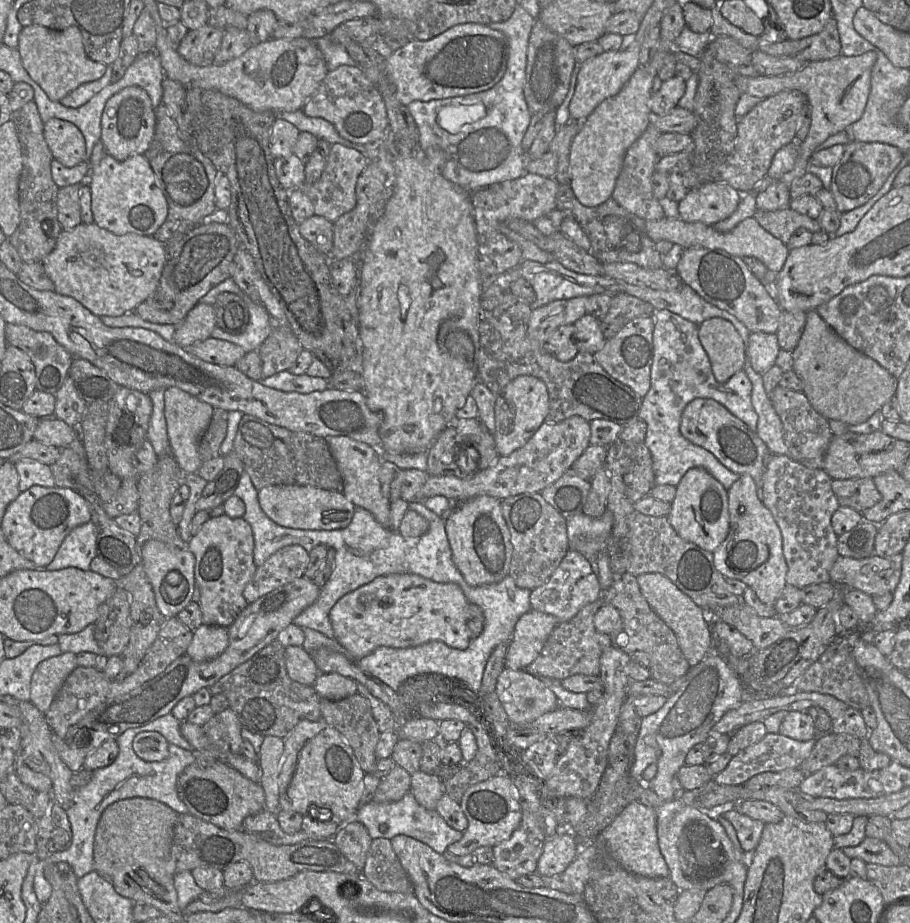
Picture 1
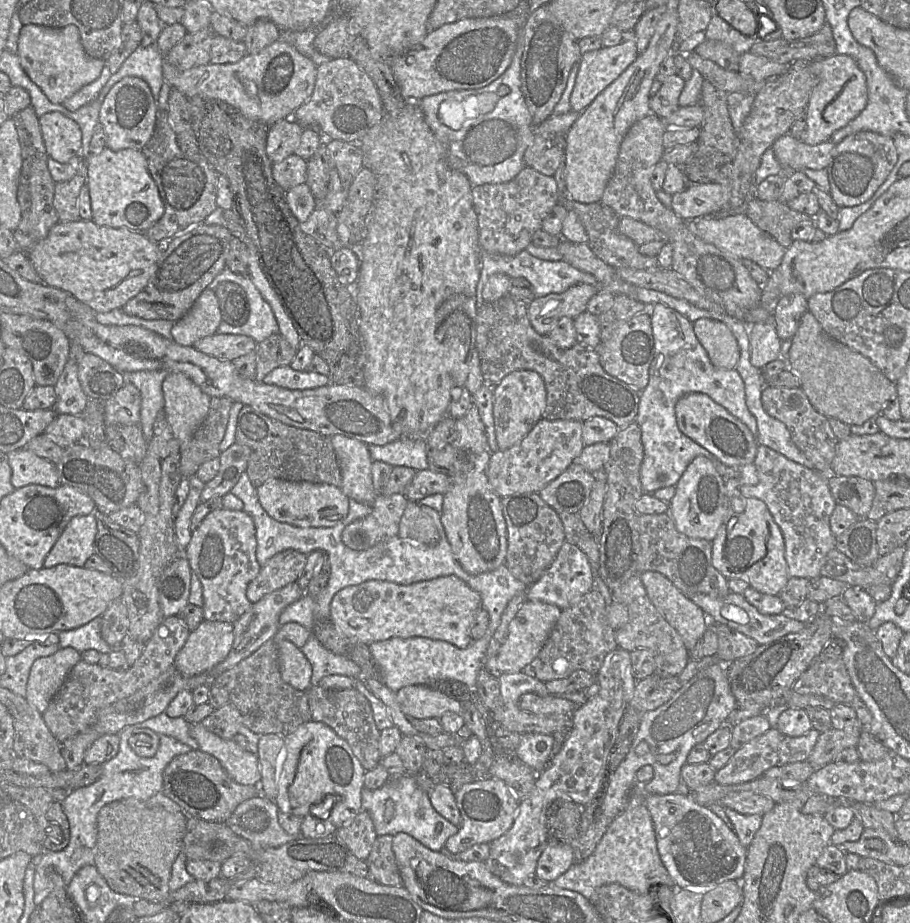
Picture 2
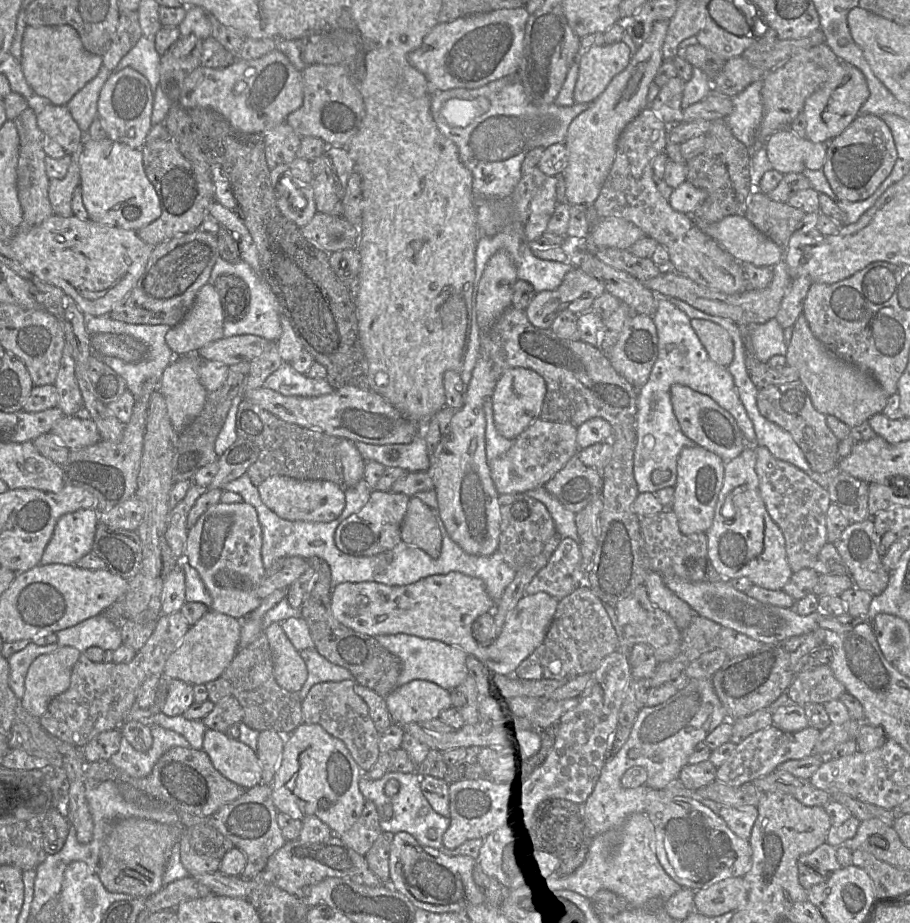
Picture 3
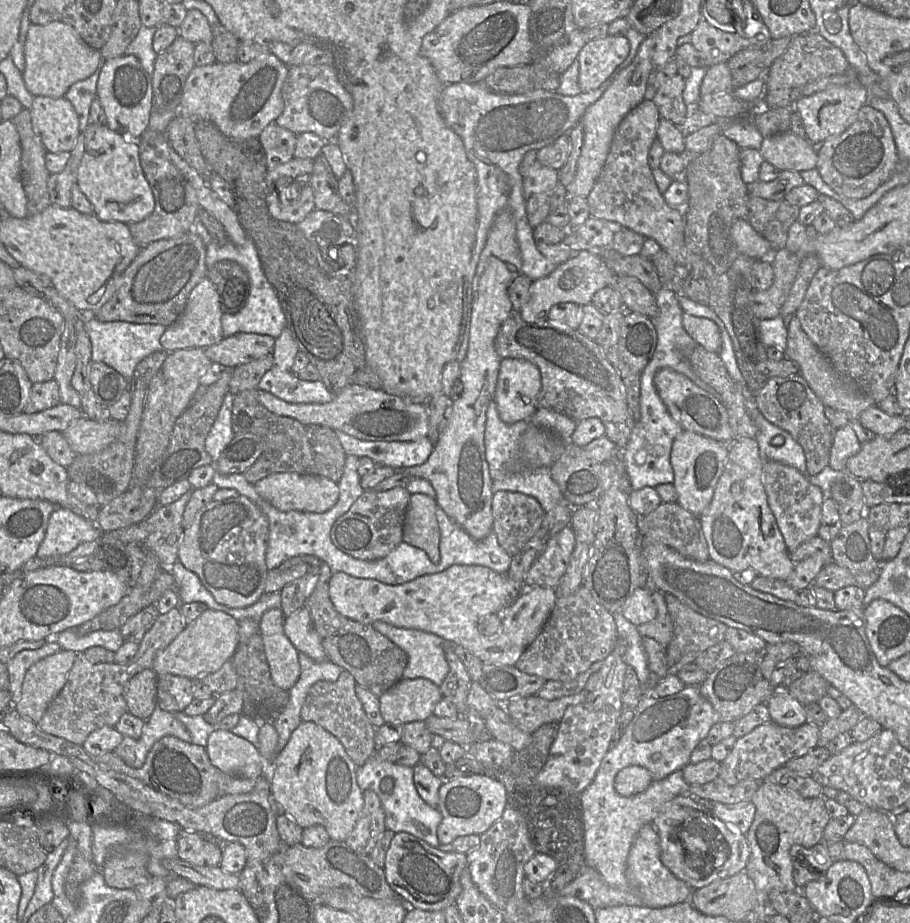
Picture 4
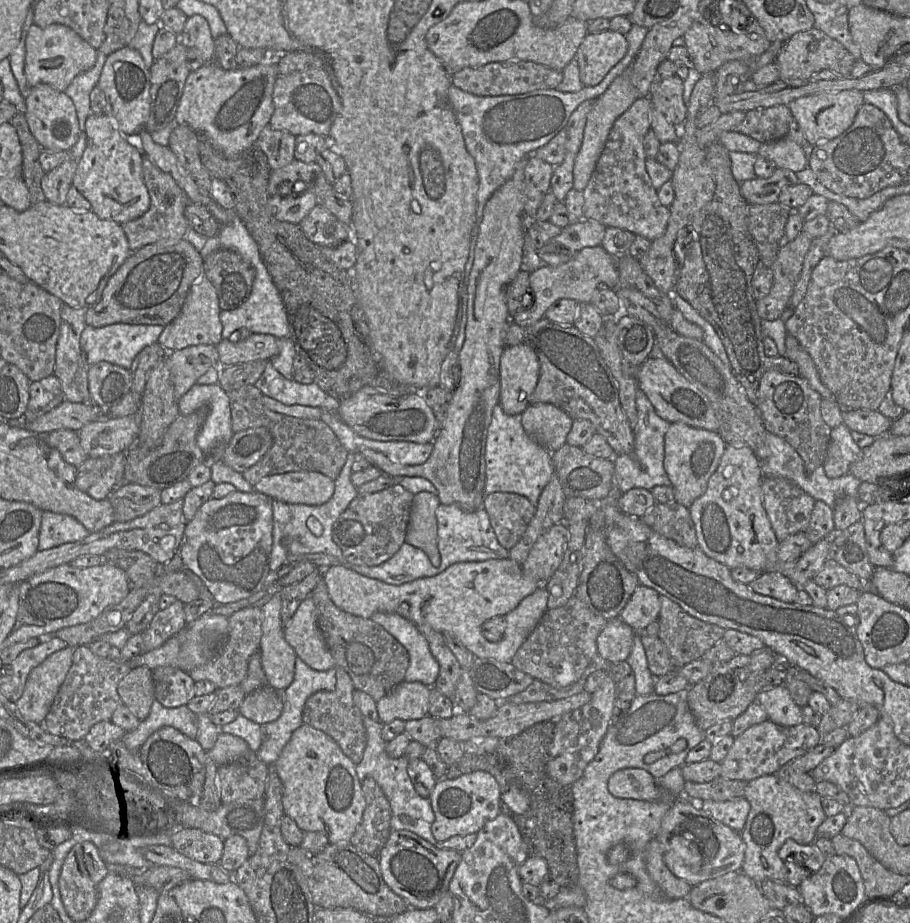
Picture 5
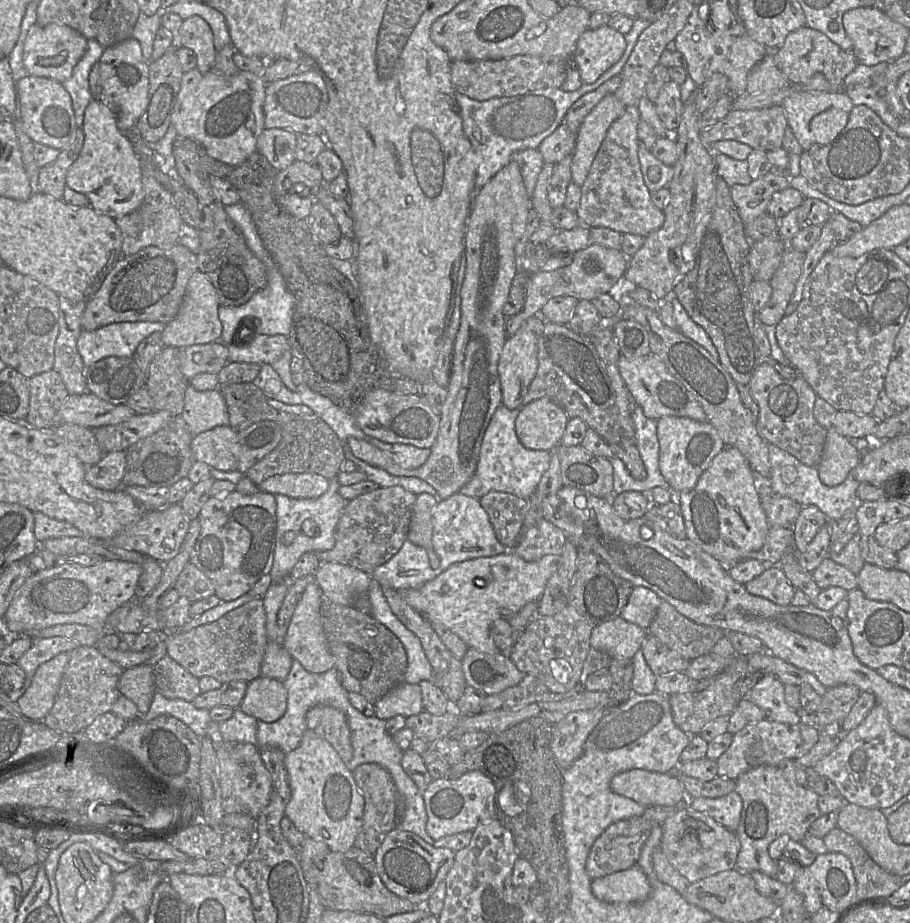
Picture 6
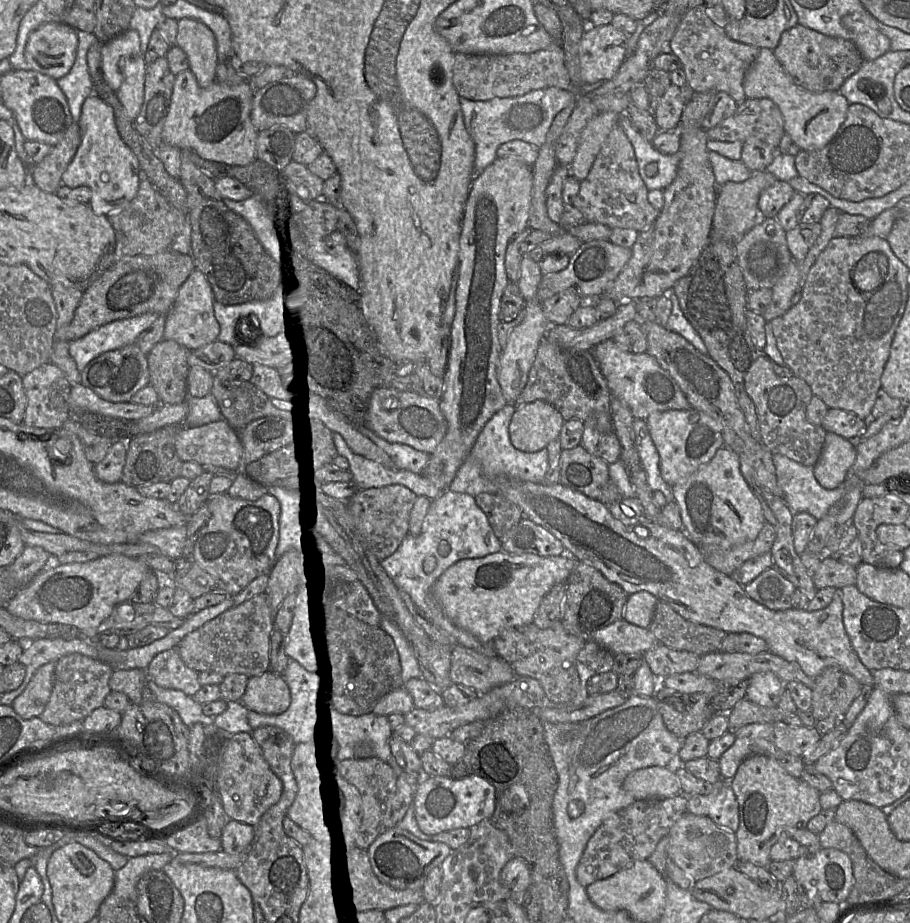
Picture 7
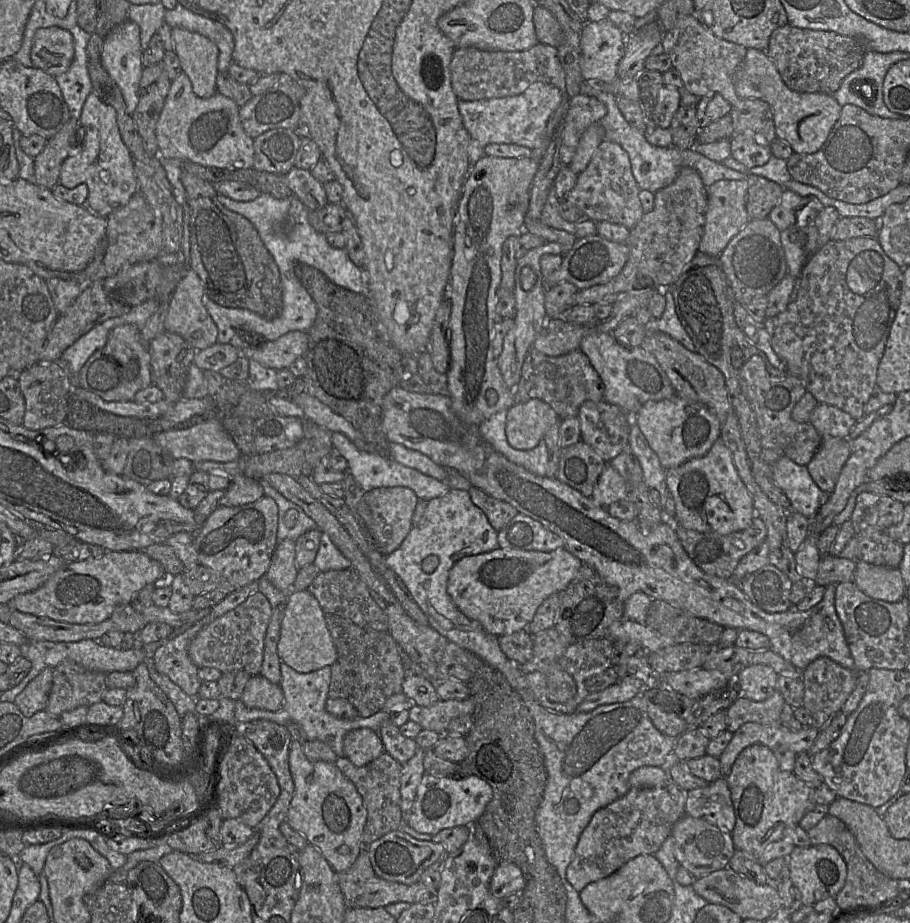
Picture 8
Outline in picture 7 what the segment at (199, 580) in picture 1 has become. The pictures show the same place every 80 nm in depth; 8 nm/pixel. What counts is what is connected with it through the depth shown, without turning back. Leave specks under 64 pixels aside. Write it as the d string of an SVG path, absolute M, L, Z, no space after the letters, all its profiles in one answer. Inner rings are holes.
M219 493L210 495L206 503L210 518L199 532L192 560L224 583L226 596L234 596L258 576L268 575L275 563L280 506L268 493L255 501Z

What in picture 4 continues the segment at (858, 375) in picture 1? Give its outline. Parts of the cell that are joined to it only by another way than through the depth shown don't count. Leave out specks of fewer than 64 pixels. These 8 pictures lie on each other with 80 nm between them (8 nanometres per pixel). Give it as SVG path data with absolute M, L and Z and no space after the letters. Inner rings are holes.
M795 314L791 316L787 328L787 346L784 355L785 358L798 364L799 374L805 379L822 404L844 412L849 421L858 421L864 410L875 406L875 401L871 397L860 392L848 378L840 375L834 369L830 361L817 349L804 332Z

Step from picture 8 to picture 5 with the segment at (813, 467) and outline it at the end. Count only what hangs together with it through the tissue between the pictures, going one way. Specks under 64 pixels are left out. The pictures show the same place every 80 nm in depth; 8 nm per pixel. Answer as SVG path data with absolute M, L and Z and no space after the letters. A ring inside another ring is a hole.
M844 424L831 429L826 457L823 463L825 474L834 479L849 473L851 465L861 455L861 449L856 445L850 430Z

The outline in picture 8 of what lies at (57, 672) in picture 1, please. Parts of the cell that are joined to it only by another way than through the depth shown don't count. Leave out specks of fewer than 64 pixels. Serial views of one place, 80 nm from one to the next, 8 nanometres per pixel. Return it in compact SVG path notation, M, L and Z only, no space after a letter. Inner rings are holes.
M45 668L42 670L16 696L13 703L25 717L29 718L38 711L45 710L52 687L52 670L53 668Z

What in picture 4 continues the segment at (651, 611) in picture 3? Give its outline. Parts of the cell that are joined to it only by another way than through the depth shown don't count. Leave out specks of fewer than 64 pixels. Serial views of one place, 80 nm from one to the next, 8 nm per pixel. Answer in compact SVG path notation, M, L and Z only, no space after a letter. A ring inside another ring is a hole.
M653 590L652 599L657 607L656 617L647 623L637 626L639 635L652 638L667 647L673 638L673 625L666 606L664 593Z

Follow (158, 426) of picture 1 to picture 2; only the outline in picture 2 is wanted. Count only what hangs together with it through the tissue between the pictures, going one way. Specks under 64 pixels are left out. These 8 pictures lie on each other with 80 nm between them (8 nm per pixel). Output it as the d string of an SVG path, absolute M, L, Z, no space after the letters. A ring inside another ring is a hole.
M165 370L122 373L125 383L134 385L141 395L141 430L148 441L153 437L157 417L163 412L162 383L169 372Z

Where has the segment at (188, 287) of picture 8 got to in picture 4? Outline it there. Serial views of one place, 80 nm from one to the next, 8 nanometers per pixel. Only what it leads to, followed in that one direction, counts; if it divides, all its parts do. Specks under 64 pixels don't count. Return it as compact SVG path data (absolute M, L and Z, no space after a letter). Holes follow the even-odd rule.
M203 278L191 291L184 311L160 338L163 349L172 353L188 348L203 348L216 345L223 339L222 312L218 293L208 278Z

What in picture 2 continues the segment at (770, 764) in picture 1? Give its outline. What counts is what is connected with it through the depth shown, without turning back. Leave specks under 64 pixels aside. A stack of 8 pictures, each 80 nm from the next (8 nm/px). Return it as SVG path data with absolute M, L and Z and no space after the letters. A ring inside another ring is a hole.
M771 727L736 750L728 763L716 771L714 781L722 785L750 782L763 776L770 768L806 761L819 735L820 732L812 728L802 736L791 737Z

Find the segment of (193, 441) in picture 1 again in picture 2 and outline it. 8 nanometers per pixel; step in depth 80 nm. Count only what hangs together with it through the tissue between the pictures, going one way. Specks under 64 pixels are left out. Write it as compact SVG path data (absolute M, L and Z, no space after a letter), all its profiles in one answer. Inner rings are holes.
M169 372L162 383L164 415L179 444L187 443L205 420L211 397L182 373Z

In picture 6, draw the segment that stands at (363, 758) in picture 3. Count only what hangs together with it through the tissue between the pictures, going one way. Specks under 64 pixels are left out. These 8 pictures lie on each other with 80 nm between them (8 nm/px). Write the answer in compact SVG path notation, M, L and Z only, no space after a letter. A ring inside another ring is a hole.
M317 705L306 714L306 727L329 742L344 763L353 756L351 734L345 714L332 706Z

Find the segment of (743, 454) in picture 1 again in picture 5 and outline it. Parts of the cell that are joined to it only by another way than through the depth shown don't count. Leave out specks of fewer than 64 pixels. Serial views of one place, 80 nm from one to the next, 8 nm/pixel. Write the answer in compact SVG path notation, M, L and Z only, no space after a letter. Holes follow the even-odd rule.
M648 357L636 368L637 388L645 393L655 412L669 423L682 422L691 427L718 432L717 417L708 398L689 383L666 358Z

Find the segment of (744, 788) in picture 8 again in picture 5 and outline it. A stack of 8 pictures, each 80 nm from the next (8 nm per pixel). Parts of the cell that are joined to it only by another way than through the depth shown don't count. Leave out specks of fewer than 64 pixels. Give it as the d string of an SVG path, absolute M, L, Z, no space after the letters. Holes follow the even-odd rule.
M770 774L749 781L744 798L750 803L750 811L740 833L746 845L741 871L756 883L764 880L786 882L787 869L778 851L788 839L800 845L814 842L818 827L826 819L821 805L822 797L815 791L801 791L775 774Z

